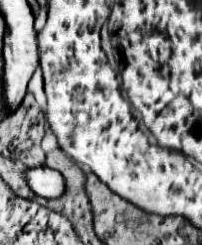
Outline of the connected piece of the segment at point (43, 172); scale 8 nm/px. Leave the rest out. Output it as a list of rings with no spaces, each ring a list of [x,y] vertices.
[[[37,166],[37,168],[27,168],[23,172],[23,178],[31,192],[43,198],[59,198],[63,194],[65,182],[63,176],[57,170],[51,170],[47,166]]]

